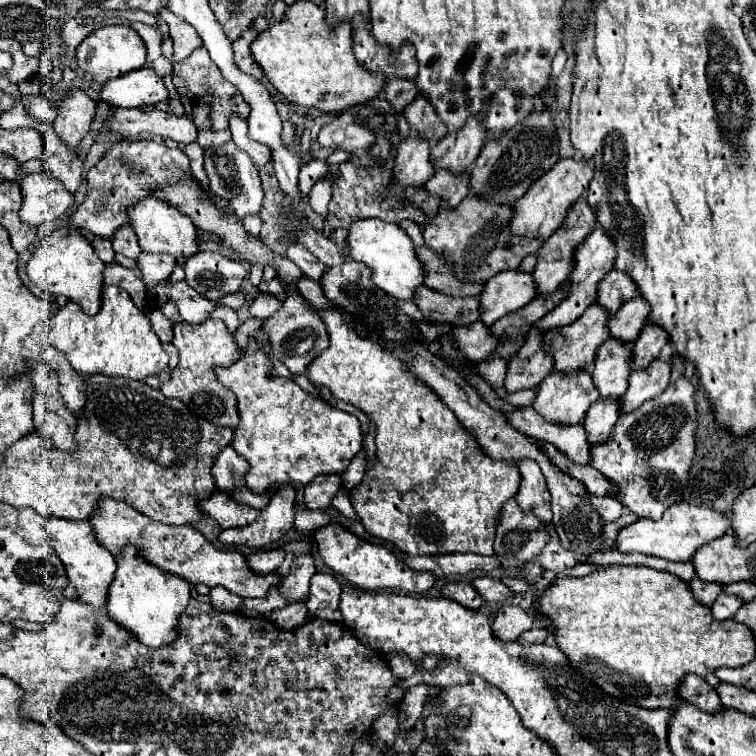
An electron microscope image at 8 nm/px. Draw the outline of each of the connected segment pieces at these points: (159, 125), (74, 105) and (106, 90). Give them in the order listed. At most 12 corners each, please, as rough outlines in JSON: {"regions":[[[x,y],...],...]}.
{"regions":[[[116,109],[110,127],[124,137],[196,143],[188,113]],[[70,89],[54,129],[70,149],[90,133],[96,101]],[[144,67],[104,83],[100,97],[118,107],[156,105],[168,95]]]}

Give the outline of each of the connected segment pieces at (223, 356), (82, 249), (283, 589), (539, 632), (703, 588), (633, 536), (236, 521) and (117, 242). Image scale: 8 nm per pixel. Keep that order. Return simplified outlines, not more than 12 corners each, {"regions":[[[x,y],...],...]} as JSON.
{"regions":[[[220,319],[176,323],[180,363],[160,391],[210,423],[238,425],[214,373],[242,357]],[[62,227],[26,265],[40,289],[84,313],[102,305],[106,265],[90,241]],[[298,555],[278,591],[290,601],[308,595],[316,573],[312,555]],[[534,627],[520,635],[524,643],[540,643],[548,637],[546,629]],[[692,579],[694,597],[712,605],[722,593],[722,583]],[[674,503],[618,533],[622,553],[690,561],[728,517]],[[218,491],[202,511],[222,529],[242,527],[258,517],[256,509]],[[132,227],[112,239],[116,253],[138,259],[142,253]]]}

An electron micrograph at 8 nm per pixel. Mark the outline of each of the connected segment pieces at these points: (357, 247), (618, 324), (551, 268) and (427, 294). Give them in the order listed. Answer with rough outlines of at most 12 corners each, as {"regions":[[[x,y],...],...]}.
{"regions":[[[398,223],[350,225],[350,257],[388,295],[414,301],[426,267]],[[632,297],[610,315],[610,335],[632,343],[640,335],[650,305]],[[580,197],[534,269],[536,293],[552,295],[574,269],[574,251],[596,227]],[[430,287],[416,305],[432,325],[480,319],[480,297],[450,297]]]}

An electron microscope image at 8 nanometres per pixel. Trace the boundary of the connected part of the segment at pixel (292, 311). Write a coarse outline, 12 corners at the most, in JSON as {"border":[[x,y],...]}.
{"border":[[296,289],[264,321],[292,373],[330,345],[322,317]]}

